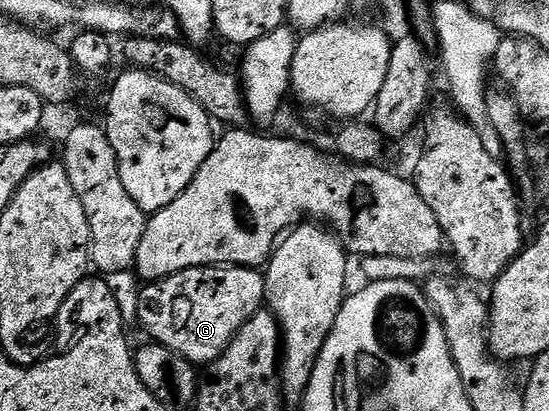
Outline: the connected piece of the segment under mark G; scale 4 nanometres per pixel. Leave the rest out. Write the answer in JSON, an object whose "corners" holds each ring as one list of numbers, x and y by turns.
{"corners":[[194,267,179,271,168,279,157,283,147,283,139,295,139,323,148,340,160,343,162,347,173,349,196,365,206,365,217,361,221,353,233,341,235,334,261,310,265,300,263,271,253,267]]}

